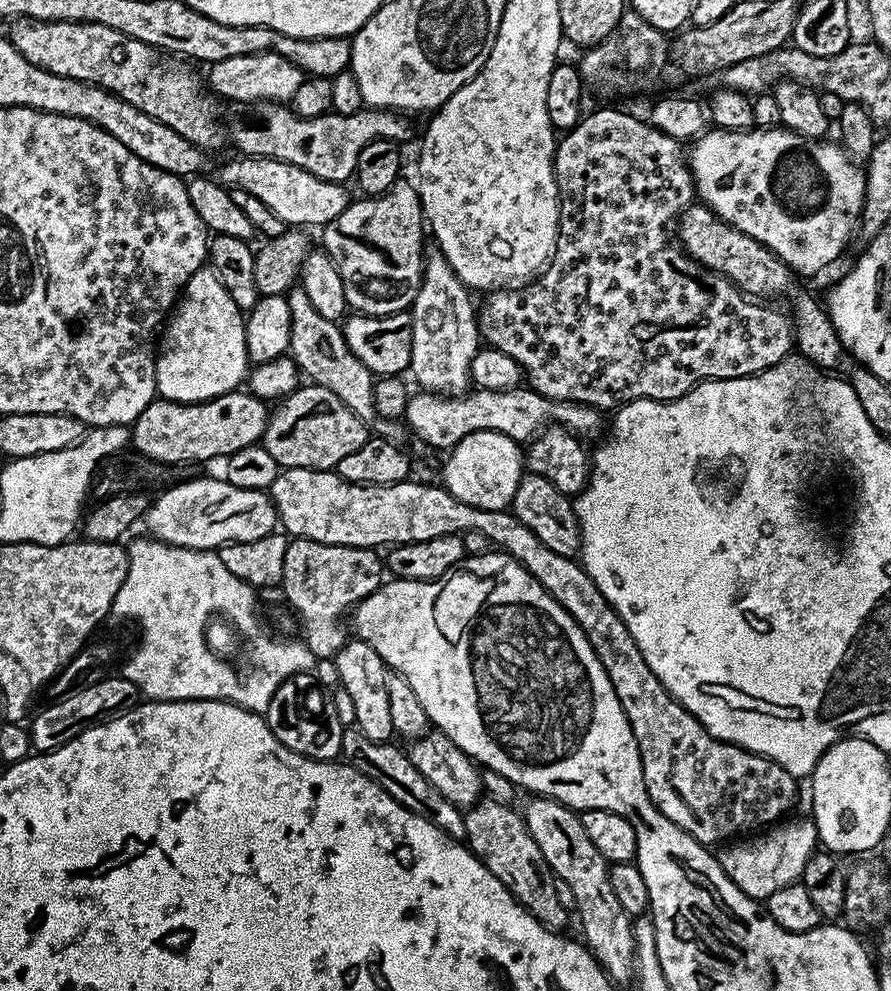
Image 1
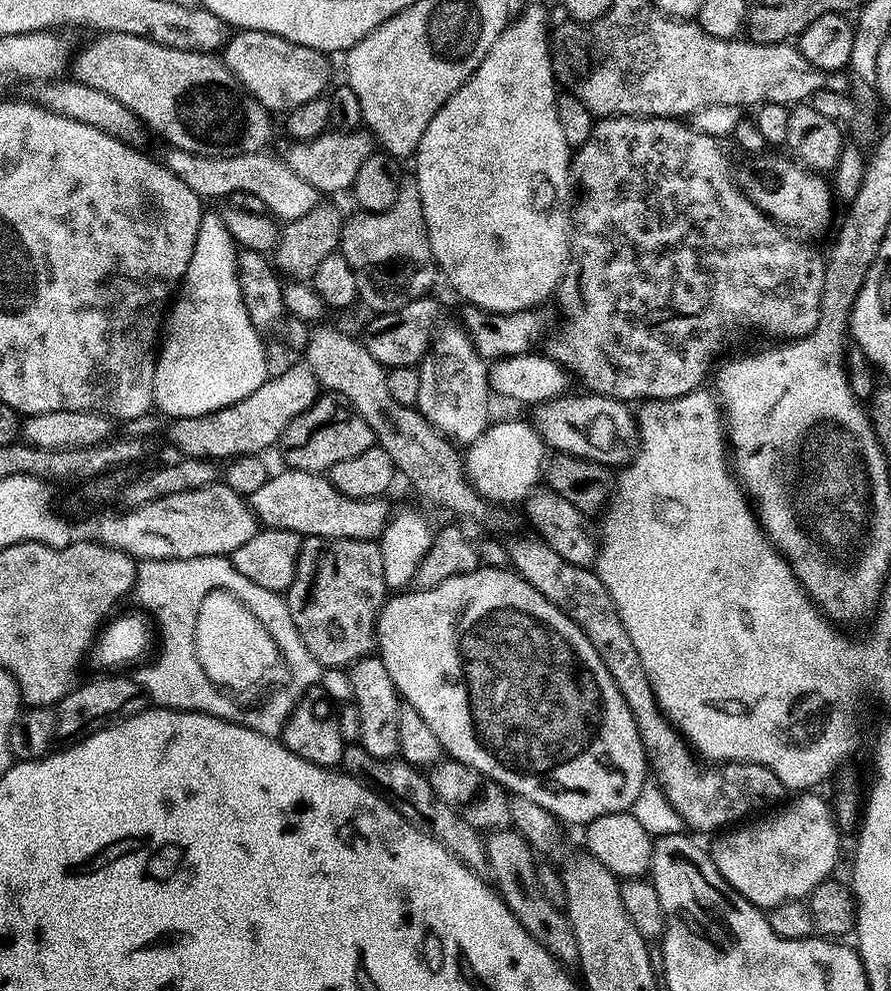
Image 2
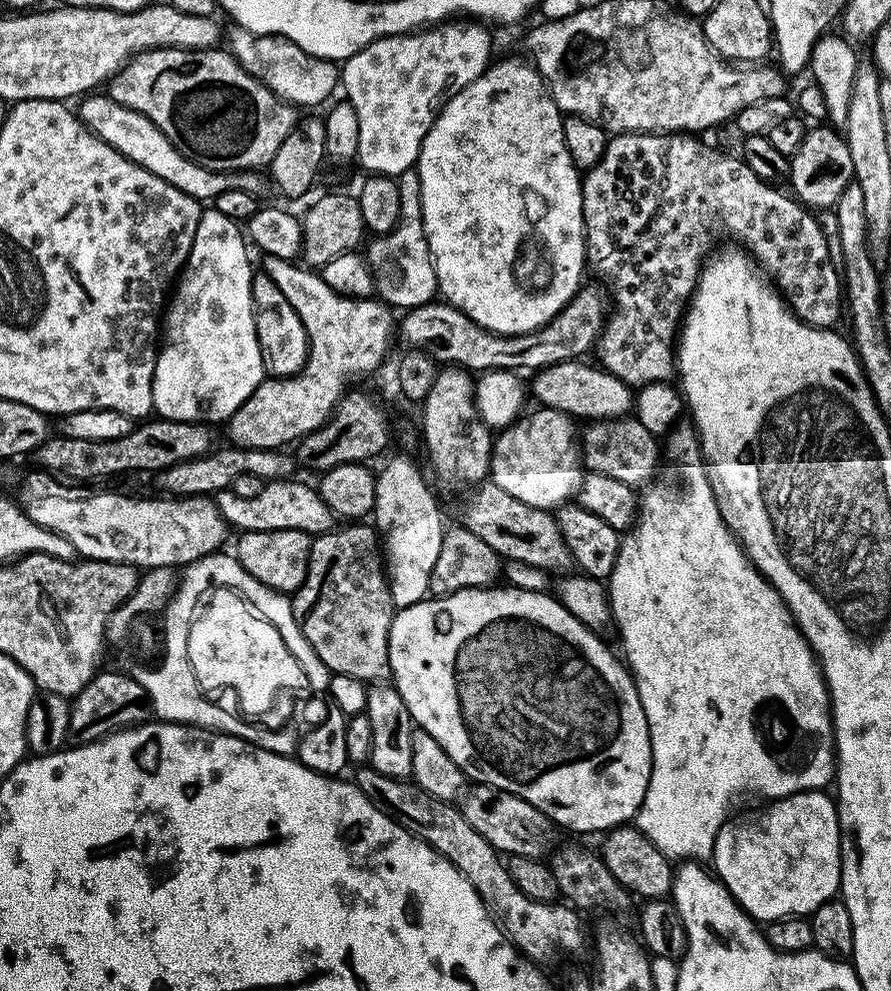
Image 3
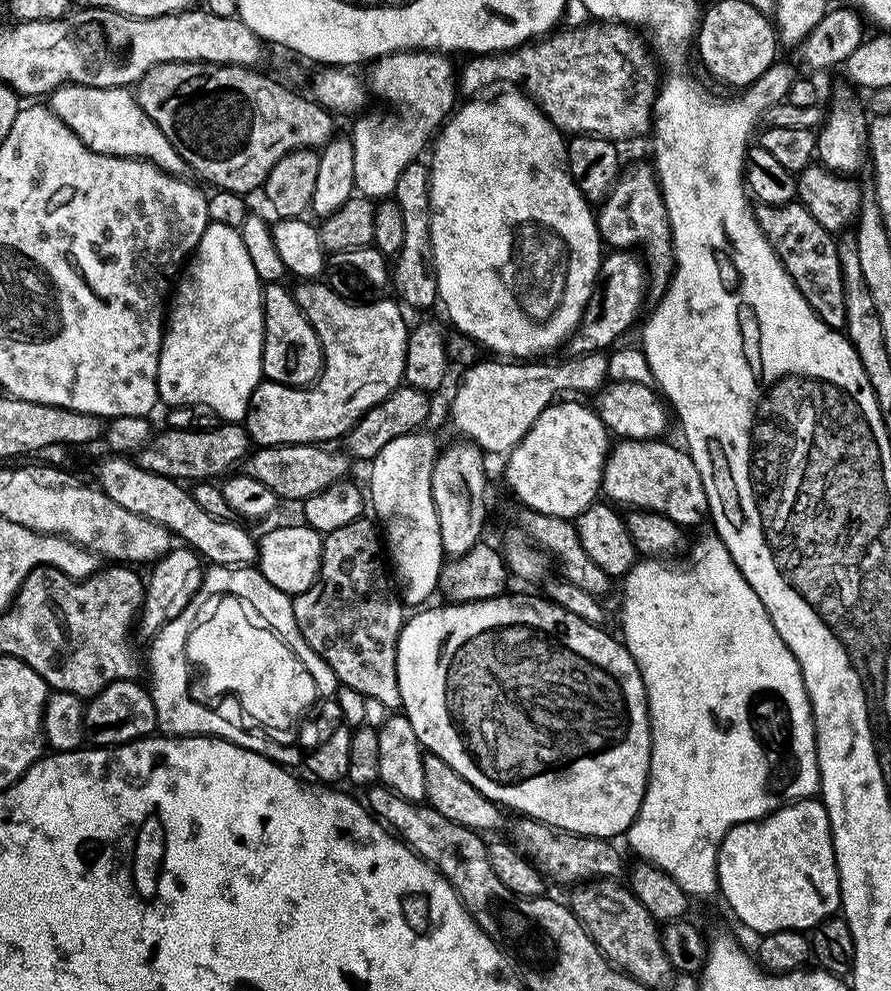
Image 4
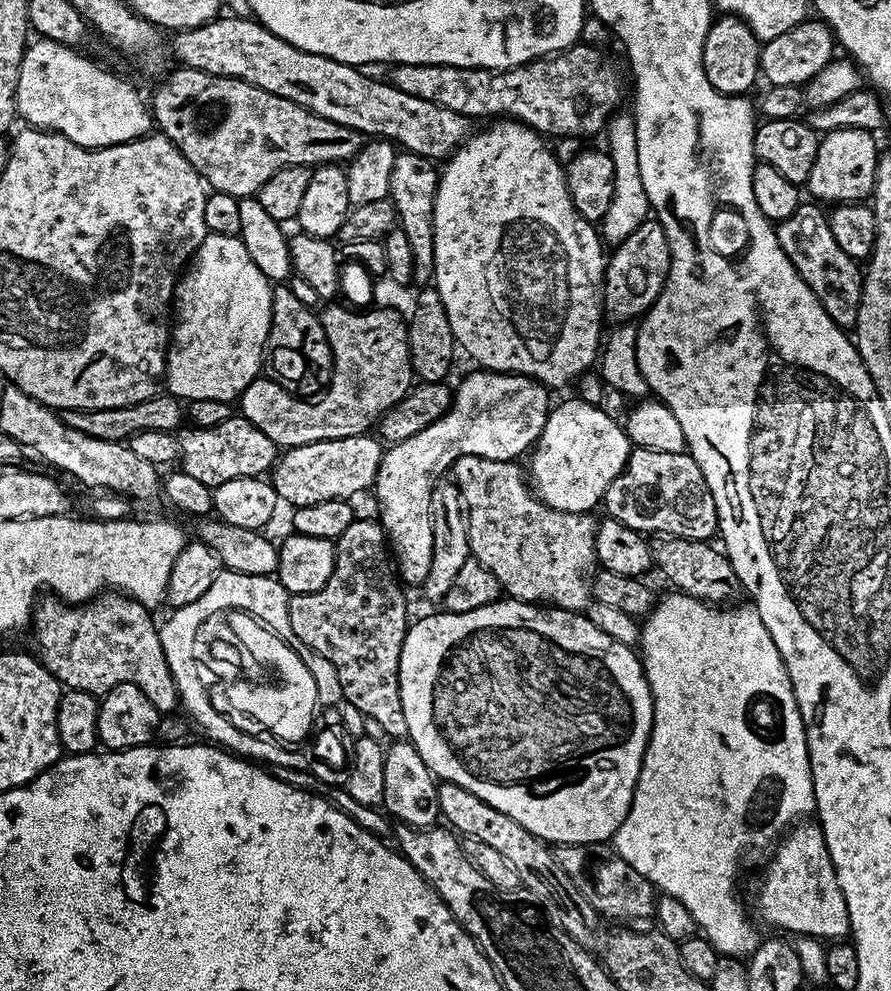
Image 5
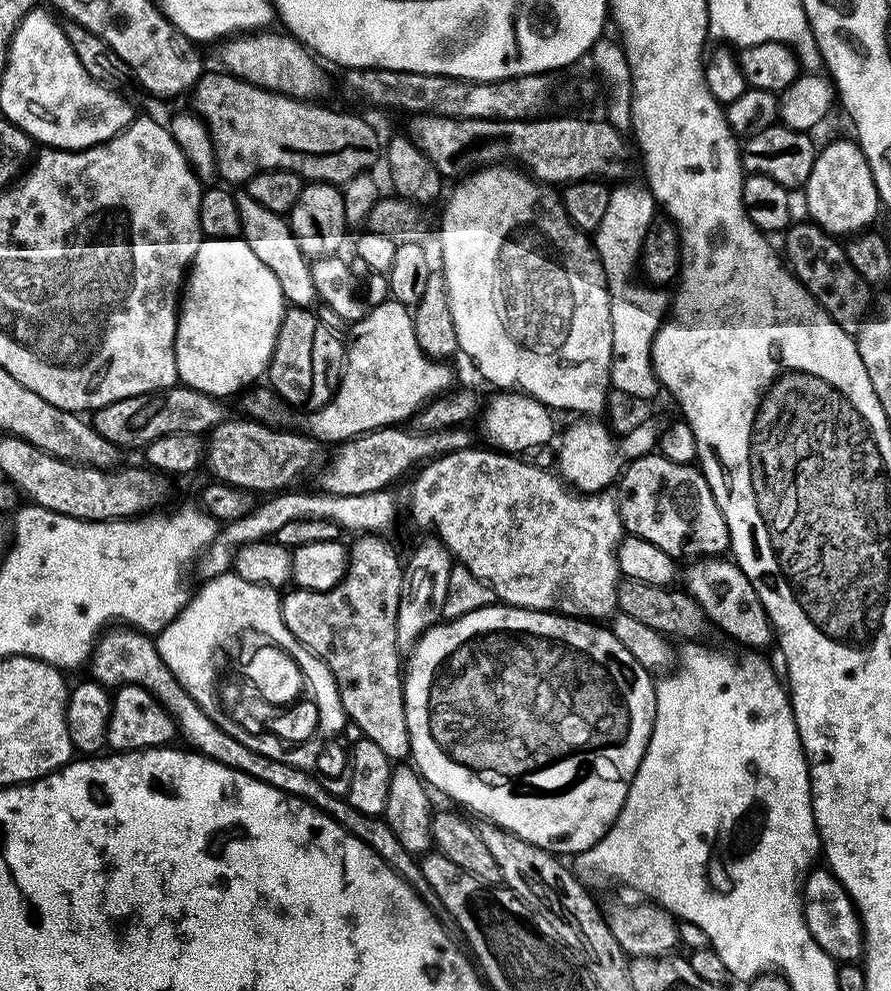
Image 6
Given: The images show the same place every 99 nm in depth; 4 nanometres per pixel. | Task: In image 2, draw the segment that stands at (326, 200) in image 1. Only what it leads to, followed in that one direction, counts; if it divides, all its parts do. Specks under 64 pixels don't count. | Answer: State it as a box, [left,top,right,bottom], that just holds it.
[162,147,318,222]

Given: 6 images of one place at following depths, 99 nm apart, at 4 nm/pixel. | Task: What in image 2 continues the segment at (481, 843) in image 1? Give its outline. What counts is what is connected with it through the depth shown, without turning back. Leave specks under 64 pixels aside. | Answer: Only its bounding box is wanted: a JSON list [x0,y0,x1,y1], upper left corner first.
[484,826,579,966]

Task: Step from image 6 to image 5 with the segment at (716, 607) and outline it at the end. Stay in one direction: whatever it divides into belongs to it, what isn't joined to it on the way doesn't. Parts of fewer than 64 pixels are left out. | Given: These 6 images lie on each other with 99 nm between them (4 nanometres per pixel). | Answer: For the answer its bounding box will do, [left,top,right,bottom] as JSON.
[651,535,741,606]

